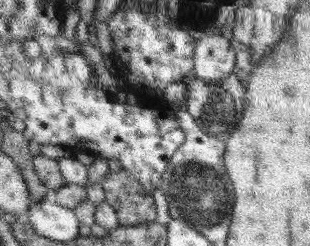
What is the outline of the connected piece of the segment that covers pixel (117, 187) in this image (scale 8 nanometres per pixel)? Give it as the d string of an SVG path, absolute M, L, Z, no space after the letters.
M108 173L102 180L105 200L118 216L118 226L138 225L144 222L154 222L154 201L152 192L146 191L129 174Z

